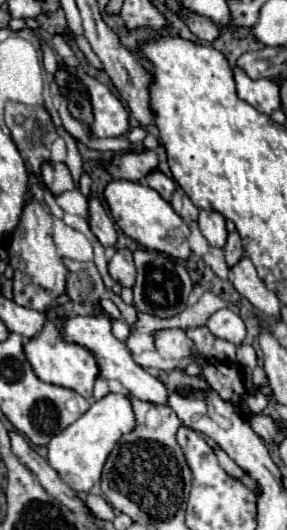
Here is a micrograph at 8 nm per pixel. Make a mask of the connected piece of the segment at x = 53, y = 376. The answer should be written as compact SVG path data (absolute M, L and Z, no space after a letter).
M58 317L58 319L48 319L44 323L44 327L40 329L38 335L34 335L30 341L24 343L24 353L26 359L30 361L34 373L52 385L60 385L60 387L68 387L74 389L76 393L80 393L84 399L92 399L92 389L94 389L94 381L100 373L96 357L92 355L90 349L86 349L84 345L78 343L70 343L64 339L64 323L66 317Z

